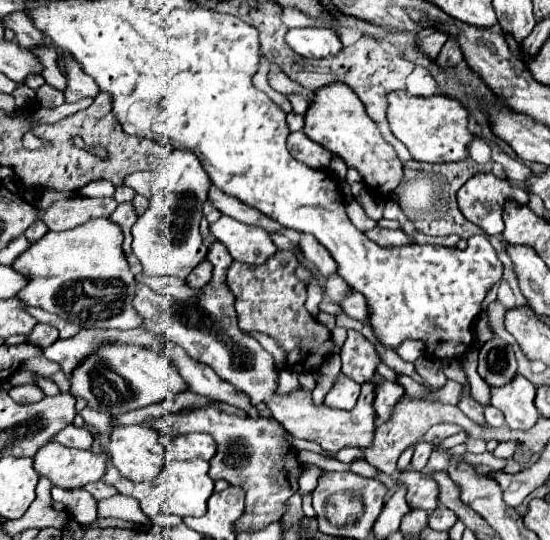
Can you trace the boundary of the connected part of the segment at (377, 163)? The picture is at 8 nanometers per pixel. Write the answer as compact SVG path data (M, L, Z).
M333 82L313 92L313 98L305 112L303 132L311 140L325 146L329 152L339 154L347 162L347 166L357 168L367 186L381 188L381 190L375 190L377 194L391 196L391 192L401 182L401 176L403 176L401 160L397 158L393 146L383 140L381 132L377 130L377 124L369 118L359 96L353 90L349 90L345 82Z

